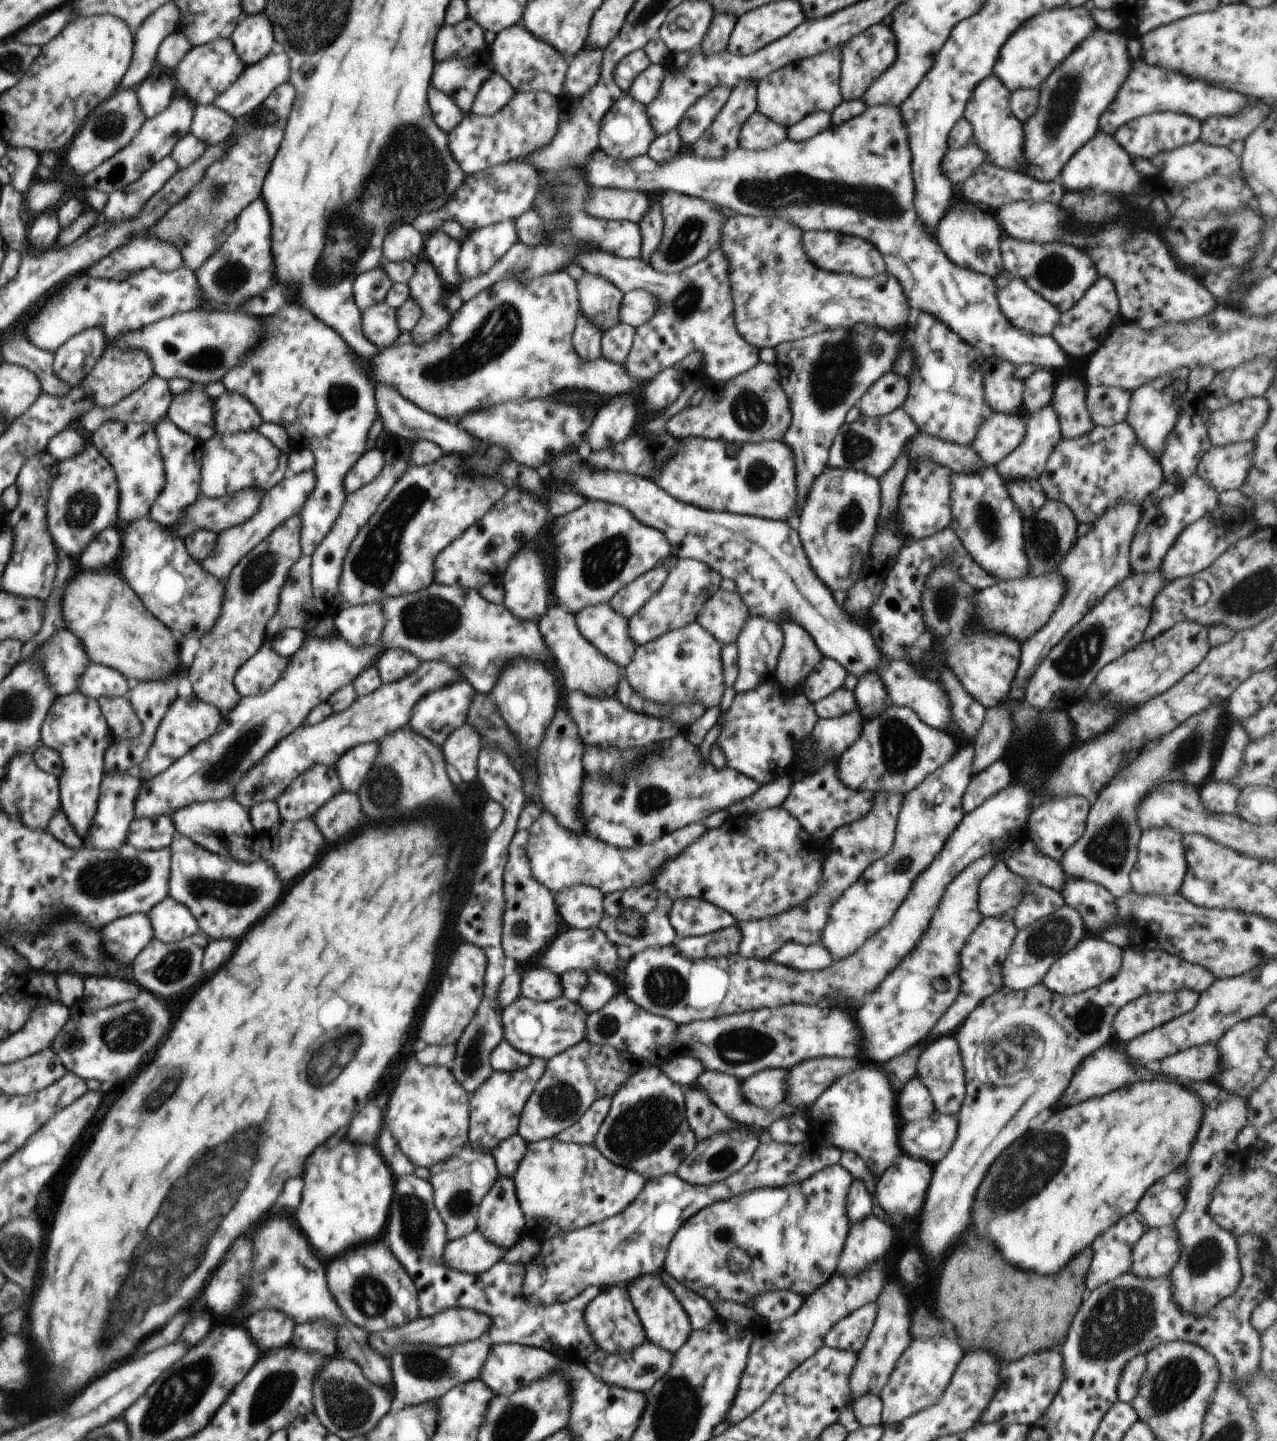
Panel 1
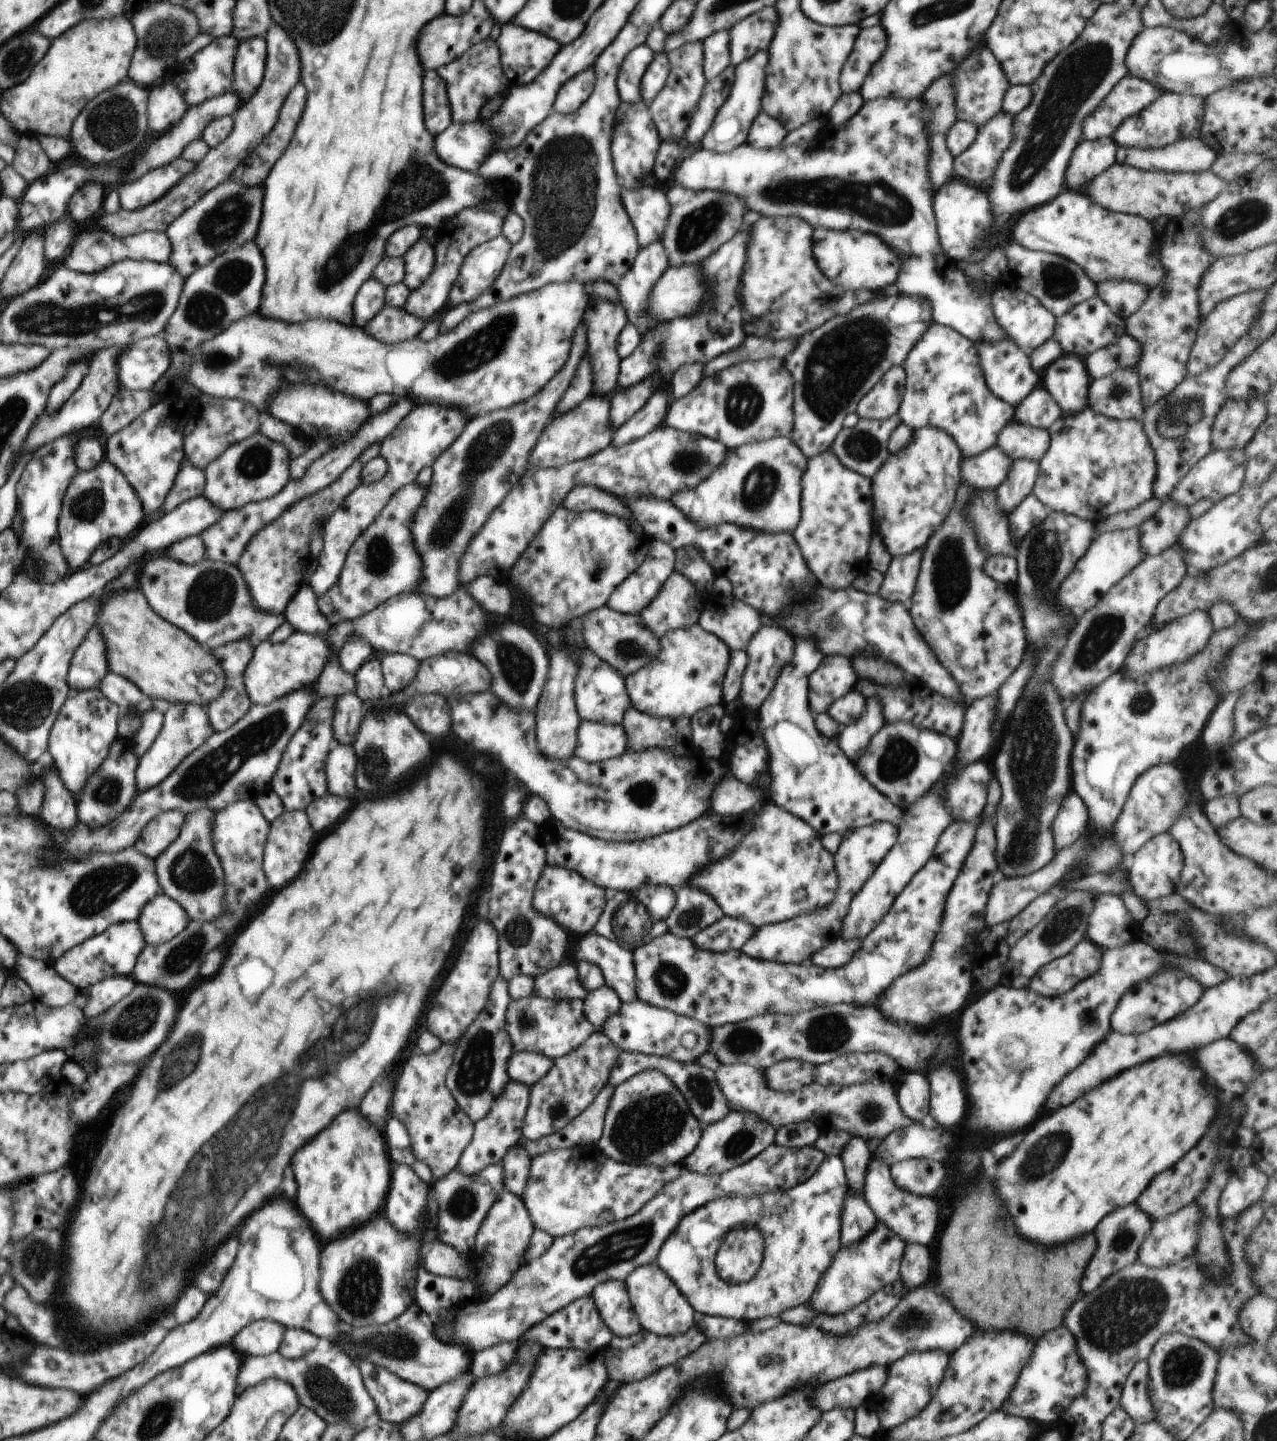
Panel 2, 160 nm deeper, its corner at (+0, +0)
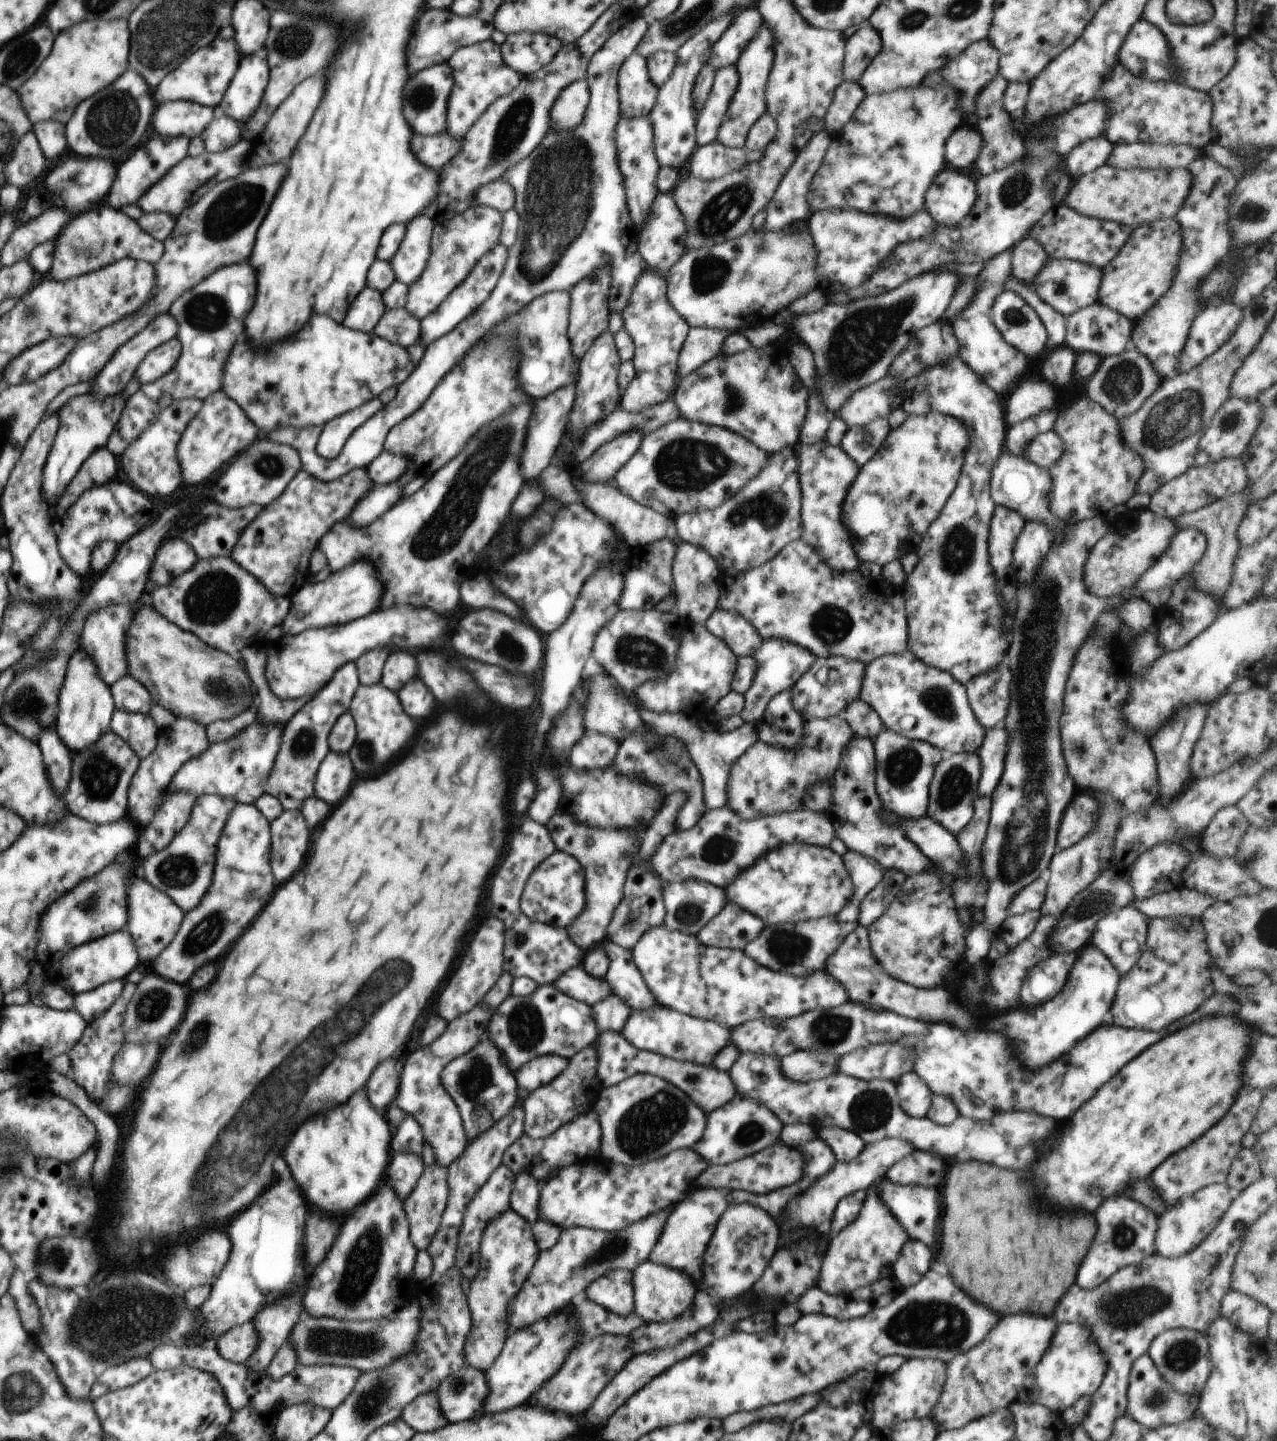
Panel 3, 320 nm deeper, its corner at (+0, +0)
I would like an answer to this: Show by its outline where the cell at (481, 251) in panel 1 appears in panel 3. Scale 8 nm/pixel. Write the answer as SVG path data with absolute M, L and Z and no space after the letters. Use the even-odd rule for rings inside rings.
M502 244L496 245L489 253L486 253L472 269L461 285L458 285L445 301L432 314L425 316L420 321L420 334L416 345L427 347L435 340L454 330L464 318L472 314L495 289L496 283L504 270L508 258L507 248Z

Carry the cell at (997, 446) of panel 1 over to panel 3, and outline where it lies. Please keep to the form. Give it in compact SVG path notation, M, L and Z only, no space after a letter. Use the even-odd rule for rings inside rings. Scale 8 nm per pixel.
M1054 430L1046 431L1035 436L1028 443L1024 456L1043 469L1049 469L1054 466L1062 456L1064 450L1063 440Z

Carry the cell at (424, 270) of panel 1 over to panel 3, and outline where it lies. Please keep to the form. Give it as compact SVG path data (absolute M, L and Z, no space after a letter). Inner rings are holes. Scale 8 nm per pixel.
M423 212L418 213L406 224L404 238L389 260L395 277L409 285L426 266L435 222Z

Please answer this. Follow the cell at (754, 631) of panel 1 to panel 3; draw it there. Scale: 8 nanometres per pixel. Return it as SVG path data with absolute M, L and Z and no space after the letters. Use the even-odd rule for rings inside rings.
M763 639L758 650L753 654L757 660L757 673L750 688L743 694L745 703L741 712L744 722L759 724L771 698L789 690L800 680L800 677L810 670L817 656L806 647L782 639Z

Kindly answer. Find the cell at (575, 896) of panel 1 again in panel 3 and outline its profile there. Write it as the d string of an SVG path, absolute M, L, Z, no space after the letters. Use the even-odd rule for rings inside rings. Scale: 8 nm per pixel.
M554 851L528 877L521 896L521 911L531 921L564 929L584 910L584 885L585 874L578 860L571 854Z

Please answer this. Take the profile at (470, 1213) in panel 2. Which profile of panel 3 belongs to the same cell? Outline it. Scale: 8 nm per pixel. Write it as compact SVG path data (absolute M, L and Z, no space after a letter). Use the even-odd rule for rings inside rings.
M500 1165L466 1207L456 1249L456 1268L460 1269L462 1276L468 1278L470 1282L475 1279L481 1267L481 1250L479 1246L481 1245L484 1229L497 1216L511 1210L511 1194L515 1177L516 1175L506 1165Z

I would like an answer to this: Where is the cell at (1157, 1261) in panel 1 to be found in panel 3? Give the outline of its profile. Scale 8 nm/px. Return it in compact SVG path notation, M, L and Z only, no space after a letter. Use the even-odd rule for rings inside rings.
M1218 1183L1205 1186L1197 1190L1192 1196L1181 1198L1157 1219L1154 1253L1160 1253L1166 1258L1176 1258L1196 1248L1216 1228L1216 1225L1232 1204L1234 1197L1235 1195L1227 1183Z

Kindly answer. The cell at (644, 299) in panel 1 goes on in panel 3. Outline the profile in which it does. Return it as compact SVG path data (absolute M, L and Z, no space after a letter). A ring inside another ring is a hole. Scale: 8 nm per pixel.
M807 224L803 229L756 231L752 228L738 238L685 252L666 274L667 299L691 327L718 330L748 328L770 319L778 310L788 308L794 300L818 288L816 252L817 248Z

